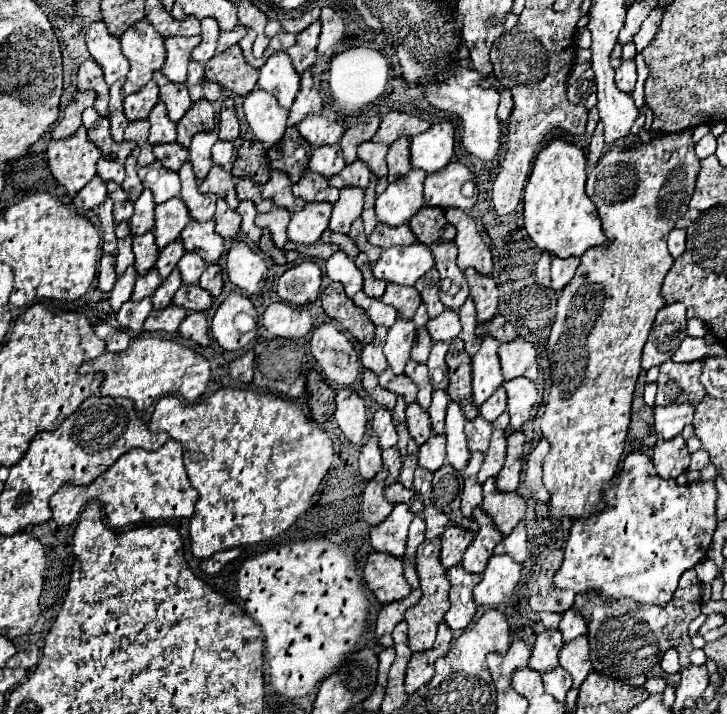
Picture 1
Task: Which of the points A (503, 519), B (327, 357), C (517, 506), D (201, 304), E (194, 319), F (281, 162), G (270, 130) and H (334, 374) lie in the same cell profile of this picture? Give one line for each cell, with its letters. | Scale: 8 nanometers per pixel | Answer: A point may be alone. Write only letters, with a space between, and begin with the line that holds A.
A C
B H
D
E
F
G

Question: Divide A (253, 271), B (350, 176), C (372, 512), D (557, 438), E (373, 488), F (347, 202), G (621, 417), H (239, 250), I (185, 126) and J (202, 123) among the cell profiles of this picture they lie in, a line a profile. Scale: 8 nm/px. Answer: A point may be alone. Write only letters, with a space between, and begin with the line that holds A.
A H
B
C E
D G
F
I J

